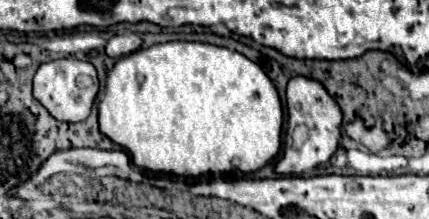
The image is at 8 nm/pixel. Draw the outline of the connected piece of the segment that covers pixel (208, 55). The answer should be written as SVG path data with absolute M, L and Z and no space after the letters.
M170 41L170 43L160 43L152 45L148 49L140 49L132 55L126 55L116 61L114 69L108 71L106 77L106 91L100 101L100 131L110 137L114 143L124 147L134 163L142 169L148 171L158 171L158 173L172 173L172 175L184 175L184 177L200 177L200 175L222 175L222 173L252 173L270 163L278 151L280 151L280 135L282 135L282 105L280 97L276 93L276 87L272 81L268 81L268 75L256 65L254 61L246 59L244 55L230 51L226 47L216 47L208 43L188 43L188 41Z

